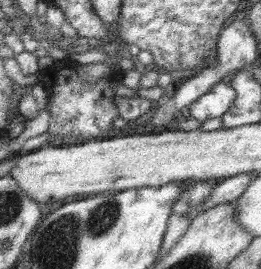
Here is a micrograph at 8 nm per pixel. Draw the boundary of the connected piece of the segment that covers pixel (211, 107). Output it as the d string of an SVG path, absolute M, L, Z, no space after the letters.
M222 81L216 82L188 106L189 116L201 122L208 118L221 117L232 105L234 98L235 92L230 85Z

